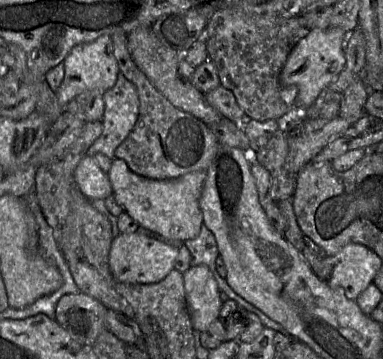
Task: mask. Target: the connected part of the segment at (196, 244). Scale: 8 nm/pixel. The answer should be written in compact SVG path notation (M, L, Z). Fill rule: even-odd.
M204 223L201 226L199 235L196 238L185 241L185 245L191 253L191 265L206 265L212 272L220 292L224 293L230 299L236 301L240 307L257 315L265 327L289 335L281 324L269 318L259 308L238 295L229 286L227 280L220 276L216 268L216 259L220 255L217 242L213 233Z

